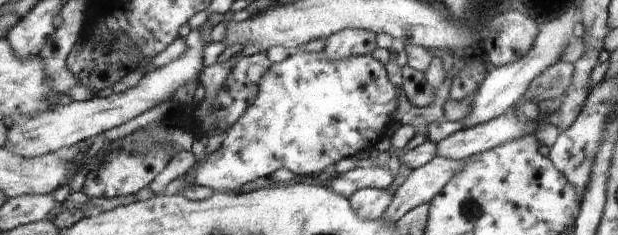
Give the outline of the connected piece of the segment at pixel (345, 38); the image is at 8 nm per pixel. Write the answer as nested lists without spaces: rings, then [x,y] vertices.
[[[345,28],[326,39],[324,54],[330,60],[342,60],[348,56],[366,56],[377,48],[377,34],[364,29]]]

